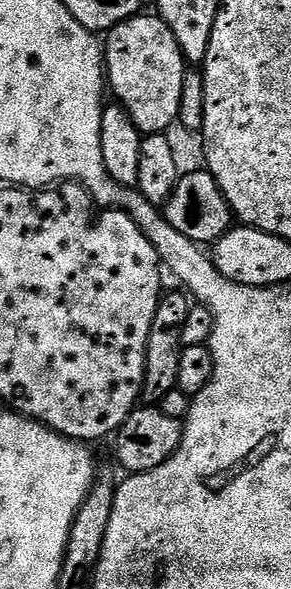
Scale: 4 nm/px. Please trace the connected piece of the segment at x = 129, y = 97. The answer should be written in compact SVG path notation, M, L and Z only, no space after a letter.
M136 16L117 24L105 34L105 82L115 93L114 101L126 110L140 135L161 134L176 125L181 108L181 84L185 73L185 59L171 29L162 18Z

